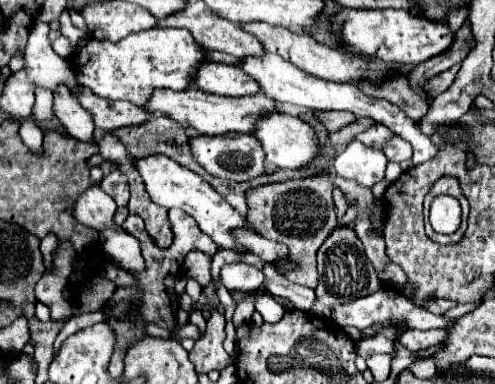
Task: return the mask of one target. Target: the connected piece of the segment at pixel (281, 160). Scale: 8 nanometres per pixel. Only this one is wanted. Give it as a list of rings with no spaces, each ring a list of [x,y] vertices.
[[[279,113],[279,115],[271,115],[271,119],[263,119],[263,123],[259,123],[259,131],[255,131],[255,137],[263,143],[269,167],[285,167],[293,171],[303,169],[309,167],[311,161],[321,151],[321,141],[315,135],[313,127],[309,127],[299,117],[291,117],[287,113]]]

